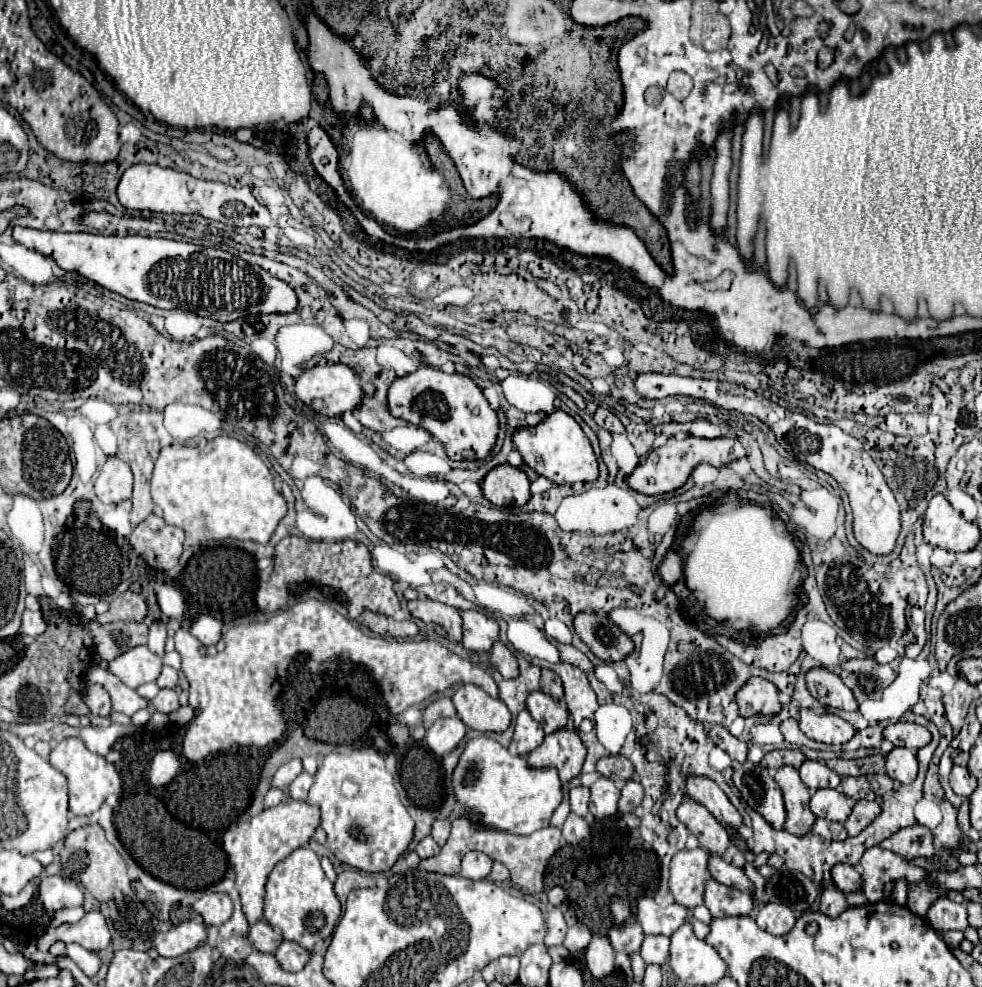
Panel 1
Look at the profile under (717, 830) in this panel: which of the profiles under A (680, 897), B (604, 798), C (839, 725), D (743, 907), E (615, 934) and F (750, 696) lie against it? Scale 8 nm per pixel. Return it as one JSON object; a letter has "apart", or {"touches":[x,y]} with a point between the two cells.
{"A":{"touches":[707,849]},"B":"apart","C":"apart","D":"apart","E":"apart","F":"apart"}

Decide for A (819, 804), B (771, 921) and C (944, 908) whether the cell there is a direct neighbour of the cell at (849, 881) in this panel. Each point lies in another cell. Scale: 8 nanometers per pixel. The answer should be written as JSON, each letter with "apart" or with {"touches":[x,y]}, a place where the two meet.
{"A":"apart","B":"apart","C":"apart"}

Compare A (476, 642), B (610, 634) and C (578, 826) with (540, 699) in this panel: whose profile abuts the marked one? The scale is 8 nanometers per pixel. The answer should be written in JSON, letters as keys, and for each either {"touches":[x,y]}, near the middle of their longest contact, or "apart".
{"A":"apart","B":"apart","C":"apart"}

